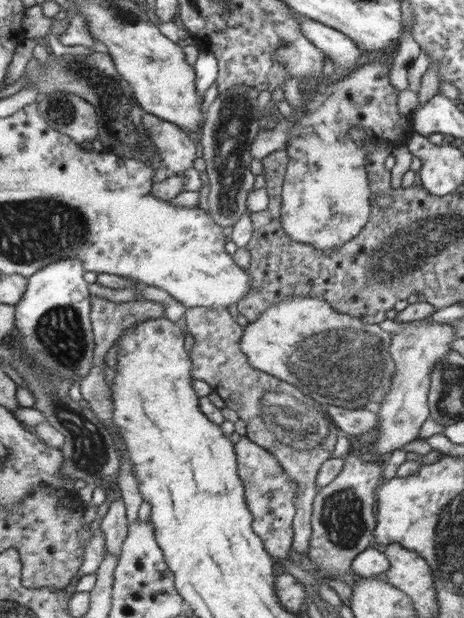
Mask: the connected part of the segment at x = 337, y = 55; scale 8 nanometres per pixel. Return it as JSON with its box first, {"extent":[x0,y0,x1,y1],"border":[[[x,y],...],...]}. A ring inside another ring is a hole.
{"extent":[295,16,362,72],"border":[[[303,16],[297,17],[298,19],[295,21],[299,21],[304,38],[308,39],[308,42],[312,43],[312,46],[320,50],[322,54],[328,54],[333,65],[345,72],[360,65],[362,51],[346,35],[312,19]]]}

